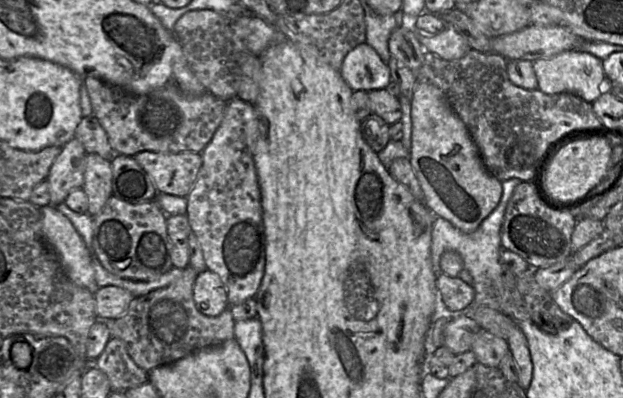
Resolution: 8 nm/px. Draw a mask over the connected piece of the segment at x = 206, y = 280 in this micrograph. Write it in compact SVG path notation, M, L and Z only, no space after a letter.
M208 269L197 274L193 298L198 311L206 316L218 316L229 307L223 282L215 272Z

